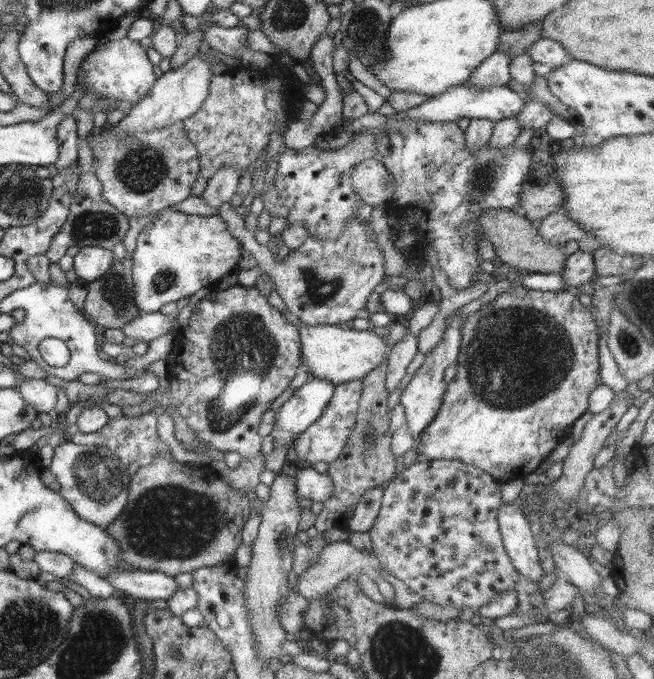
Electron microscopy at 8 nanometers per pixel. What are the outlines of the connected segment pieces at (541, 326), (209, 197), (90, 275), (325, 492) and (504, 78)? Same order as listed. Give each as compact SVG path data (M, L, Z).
M513 284L506 292L499 294L492 302L485 304L475 313L469 313L461 325L461 341L457 354L457 372L452 381L446 384L442 394L441 406L433 418L418 436L417 454L423 454L429 460L452 460L467 463L490 474L499 484L507 481L522 480L540 466L544 458L569 434L572 423L581 417L588 408L591 391L602 382L598 367L598 333L588 308L578 301L577 294L569 290L542 292Z
M224 166L206 180L206 187L199 196L209 208L219 209L221 204L231 200L240 176L236 168Z
M84 246L72 256L72 271L81 280L91 283L101 278L115 261L111 250L96 246Z
M299 465L292 476L297 497L323 502L331 496L332 482L325 473L317 473L310 466Z
M495 50L471 72L467 80L468 86L489 88L505 85L510 80L510 60L510 56Z

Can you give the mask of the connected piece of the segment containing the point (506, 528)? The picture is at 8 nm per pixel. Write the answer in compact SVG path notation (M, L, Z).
M501 503L496 514L496 521L498 522L498 531L502 538L503 549L510 563L521 577L539 582L542 577L542 570L538 560L535 534L531 531L530 518L523 515L522 508L519 505Z

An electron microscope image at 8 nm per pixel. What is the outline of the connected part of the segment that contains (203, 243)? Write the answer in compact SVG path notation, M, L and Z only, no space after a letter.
M168 207L137 235L131 254L133 305L139 314L158 312L165 304L193 295L200 288L214 287L235 266L245 263L239 241L227 231L217 215L187 215Z

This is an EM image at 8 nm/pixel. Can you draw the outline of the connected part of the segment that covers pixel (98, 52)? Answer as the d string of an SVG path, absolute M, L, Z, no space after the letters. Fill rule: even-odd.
M123 37L95 45L95 48L81 61L75 80L89 94L108 100L125 100L134 105L141 100L153 86L155 74L153 66L145 55L145 50L137 41Z

